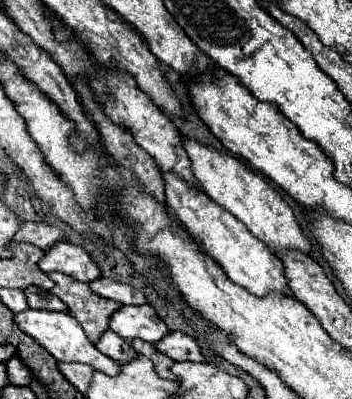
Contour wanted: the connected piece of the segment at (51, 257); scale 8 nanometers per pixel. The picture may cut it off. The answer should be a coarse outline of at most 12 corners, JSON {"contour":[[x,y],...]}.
{"contour":[[65,241],[43,251],[39,269],[83,283],[99,277],[93,259]]}

